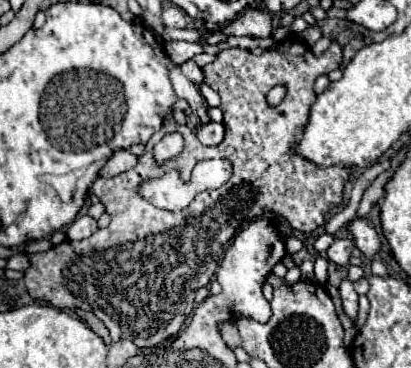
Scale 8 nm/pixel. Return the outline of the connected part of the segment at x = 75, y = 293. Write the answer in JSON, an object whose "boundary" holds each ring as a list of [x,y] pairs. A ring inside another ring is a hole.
{"boundary":[[[297,34],[283,38],[277,48],[265,50],[259,56],[241,48],[229,48],[217,54],[215,62],[203,66],[203,72],[205,72],[205,82],[221,96],[221,110],[225,116],[223,118],[225,138],[219,146],[205,146],[213,150],[209,158],[201,160],[231,158],[235,166],[235,174],[231,176],[231,180],[217,190],[197,194],[185,210],[179,212],[161,210],[151,202],[147,202],[145,198],[141,198],[137,190],[141,182],[161,176],[161,170],[167,168],[169,162],[173,162],[175,158],[157,166],[155,160],[147,158],[145,150],[139,156],[135,168],[107,180],[97,178],[95,184],[91,186],[91,192],[101,200],[105,210],[111,214],[111,224],[107,228],[97,230],[89,240],[81,240],[79,244],[63,242],[53,250],[29,256],[31,268],[25,270],[27,292],[33,298],[49,302],[57,308],[77,306],[83,310],[91,310],[99,320],[103,320],[115,342],[129,338],[137,348],[149,348],[175,336],[181,330],[187,314],[191,314],[193,310],[193,296],[195,296],[193,292],[211,282],[223,254],[223,244],[233,238],[241,222],[273,212],[275,216],[283,218],[291,228],[301,232],[313,232],[315,228],[325,224],[329,210],[341,202],[343,184],[351,174],[351,166],[345,164],[317,166],[297,154],[297,146],[303,138],[303,130],[309,120],[309,108],[315,102],[315,92],[313,92],[315,78],[319,74],[327,74],[329,70],[339,68],[341,63],[342,47],[335,40],[321,56],[315,56],[311,48]],[[275,84],[285,84],[287,96],[283,98],[281,104],[273,108],[267,104],[265,96]]]}

